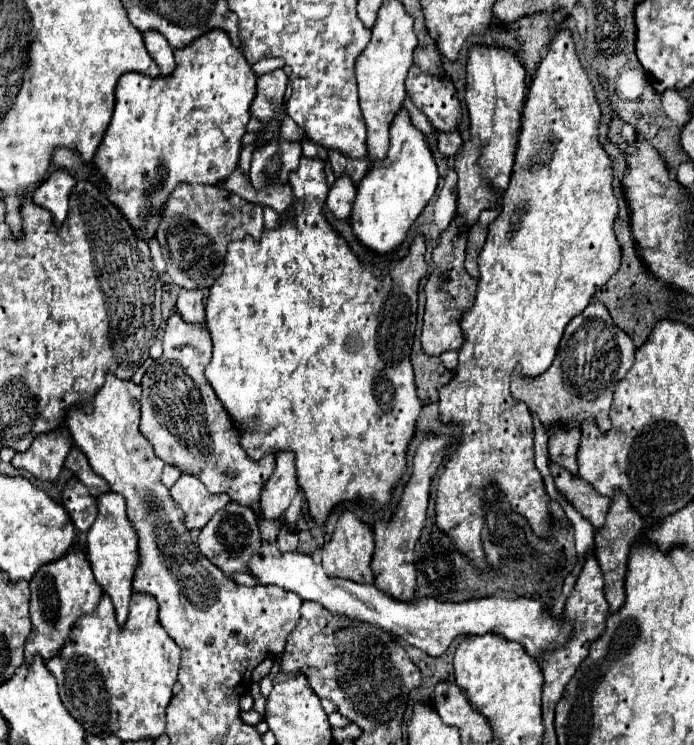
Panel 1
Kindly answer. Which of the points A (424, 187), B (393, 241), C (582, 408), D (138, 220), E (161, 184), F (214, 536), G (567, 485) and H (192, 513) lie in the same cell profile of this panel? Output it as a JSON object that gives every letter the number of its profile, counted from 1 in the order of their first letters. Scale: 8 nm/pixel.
{"A":1,"B":1,"C":2,"D":3,"E":3,"F":4,"G":5,"H":6}

